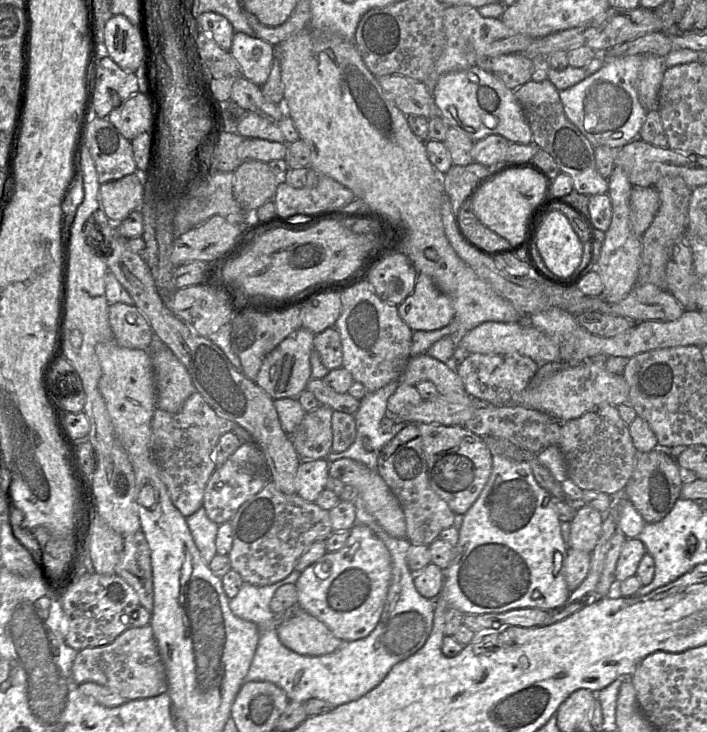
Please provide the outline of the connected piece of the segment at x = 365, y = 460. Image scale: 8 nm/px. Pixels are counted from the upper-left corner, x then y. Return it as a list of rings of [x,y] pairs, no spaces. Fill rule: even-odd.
[[[393,381],[374,392],[367,394],[360,400],[360,406],[354,415],[341,411],[332,413],[332,452],[328,455],[328,461],[339,458],[356,460],[372,470],[377,470],[378,457],[382,448],[389,443],[405,426],[406,422],[396,422],[389,433],[381,430],[381,421],[387,415],[387,404],[390,396],[398,387],[399,381]],[[368,437],[372,442],[372,451],[367,451],[363,445],[363,438]]]

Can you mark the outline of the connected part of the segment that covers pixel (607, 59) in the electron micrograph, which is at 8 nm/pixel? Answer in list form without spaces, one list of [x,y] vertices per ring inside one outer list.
[[[597,53],[597,55],[602,56],[602,68],[574,86],[559,91],[559,97],[567,118],[581,131],[594,148],[608,146],[616,150],[634,139],[638,139],[648,112],[641,105],[637,93],[637,79],[641,70],[643,55],[613,56],[608,55],[608,53]]]

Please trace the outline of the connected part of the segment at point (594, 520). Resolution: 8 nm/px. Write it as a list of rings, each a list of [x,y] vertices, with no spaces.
[[[582,504],[571,520],[568,548],[592,553],[602,531],[604,514]]]

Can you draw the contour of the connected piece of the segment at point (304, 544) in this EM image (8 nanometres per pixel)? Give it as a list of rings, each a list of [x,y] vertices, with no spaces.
[[[272,481],[256,495],[244,502],[230,519],[233,531],[233,544],[228,557],[231,569],[236,571],[245,583],[265,586],[285,579],[294,569],[301,555],[316,541],[326,540],[332,529],[329,511],[315,502],[308,502],[297,493],[285,494]]]

